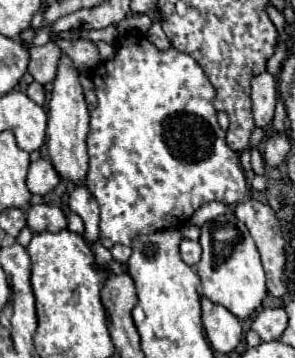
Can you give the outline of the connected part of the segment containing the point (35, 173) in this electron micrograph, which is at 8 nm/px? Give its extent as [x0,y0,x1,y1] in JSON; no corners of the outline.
[27,159,61,195]

